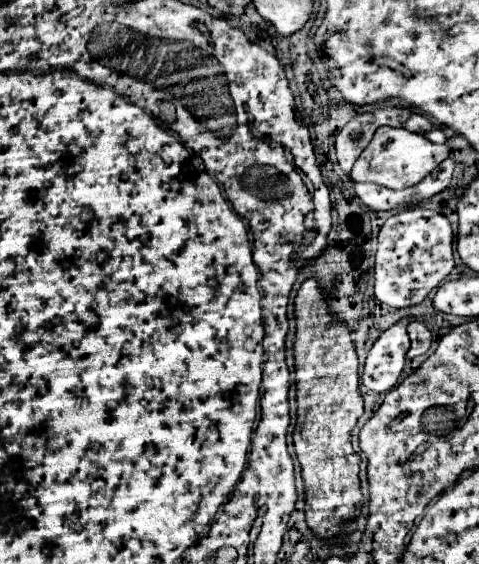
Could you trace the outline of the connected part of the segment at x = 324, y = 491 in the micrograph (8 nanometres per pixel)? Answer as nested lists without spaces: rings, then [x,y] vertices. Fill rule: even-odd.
[[[307,278],[295,296],[295,376],[297,376],[297,426],[293,432],[295,454],[301,464],[301,474],[305,482],[305,514],[307,526],[323,538],[341,532],[343,522],[355,518],[355,504],[361,502],[363,494],[359,490],[359,456],[351,448],[351,428],[363,414],[363,396],[359,392],[359,372],[357,372],[357,352],[353,344],[353,334],[347,324],[331,312],[325,290],[317,284],[317,278]]]

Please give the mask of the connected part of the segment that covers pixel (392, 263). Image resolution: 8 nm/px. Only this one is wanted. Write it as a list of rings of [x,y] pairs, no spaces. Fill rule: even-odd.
[[[421,207],[398,212],[391,219],[381,226],[378,234],[373,270],[374,295],[387,306],[405,308],[423,302],[427,294],[437,288],[455,268],[453,230],[444,214]]]

